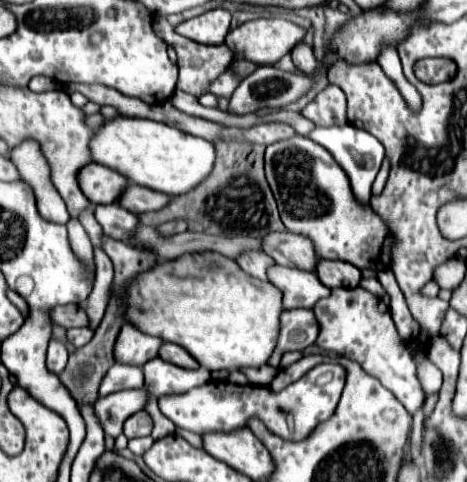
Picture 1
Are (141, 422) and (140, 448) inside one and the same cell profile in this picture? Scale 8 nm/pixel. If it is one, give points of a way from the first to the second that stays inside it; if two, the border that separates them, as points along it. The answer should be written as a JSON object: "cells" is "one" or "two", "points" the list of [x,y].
{"cells":"two","points":[[128,439],[151,435]]}

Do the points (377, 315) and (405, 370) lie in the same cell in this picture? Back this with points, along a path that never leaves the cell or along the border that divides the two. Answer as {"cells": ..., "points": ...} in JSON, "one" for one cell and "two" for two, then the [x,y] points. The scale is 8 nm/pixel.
{"cells":"one","points":[[400,368]]}

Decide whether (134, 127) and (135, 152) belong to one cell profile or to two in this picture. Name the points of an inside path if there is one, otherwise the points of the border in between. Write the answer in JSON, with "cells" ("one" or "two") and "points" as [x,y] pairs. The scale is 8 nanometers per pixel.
{"cells":"one","points":[[133,140]]}

